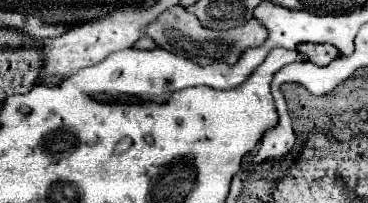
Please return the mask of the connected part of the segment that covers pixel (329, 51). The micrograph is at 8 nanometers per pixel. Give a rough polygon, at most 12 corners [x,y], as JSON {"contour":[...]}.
{"contour":[[299,44],[297,52],[315,64],[339,56],[329,44]]}

